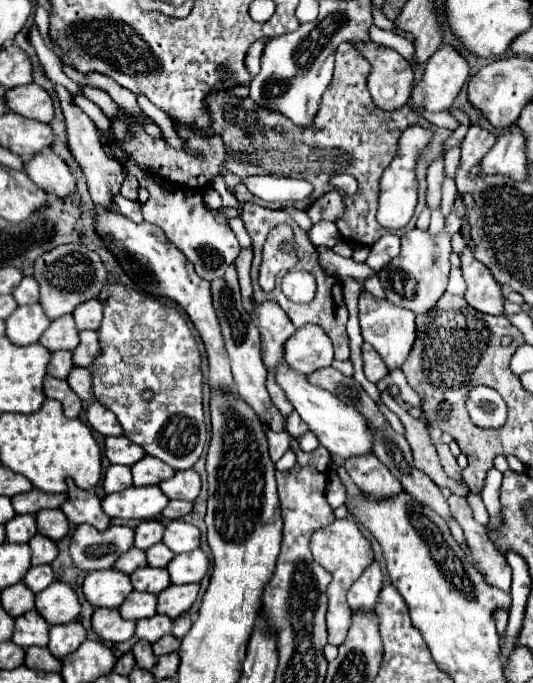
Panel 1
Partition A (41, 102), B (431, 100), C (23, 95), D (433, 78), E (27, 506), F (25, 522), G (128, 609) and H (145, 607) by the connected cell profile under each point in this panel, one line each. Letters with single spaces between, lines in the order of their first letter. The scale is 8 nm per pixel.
A C
B D
E
F
G H

